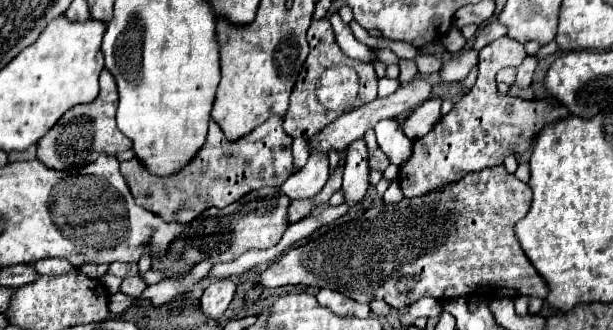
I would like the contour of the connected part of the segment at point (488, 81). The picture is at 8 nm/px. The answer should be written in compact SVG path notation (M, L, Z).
M503 36L479 50L478 76L469 94L465 94L449 114L445 114L429 134L413 140L411 158L399 168L399 186L407 198L437 190L443 184L459 180L467 172L479 172L503 162L507 154L521 154L545 124L569 116L561 106L551 106L545 100L523 100L503 96L495 88L495 74L506 66L518 67L527 52L523 44Z

